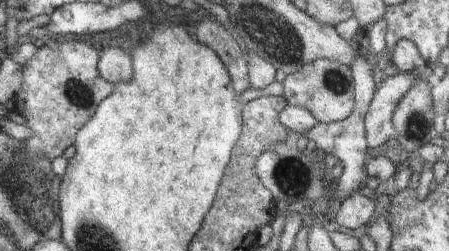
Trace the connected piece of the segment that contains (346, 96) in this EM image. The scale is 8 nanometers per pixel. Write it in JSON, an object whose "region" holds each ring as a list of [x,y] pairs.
{"region":[[[316,58],[295,73],[287,74],[283,86],[283,97],[287,104],[308,110],[320,123],[345,120],[355,106],[355,85],[351,76],[351,68],[335,61]]]}

